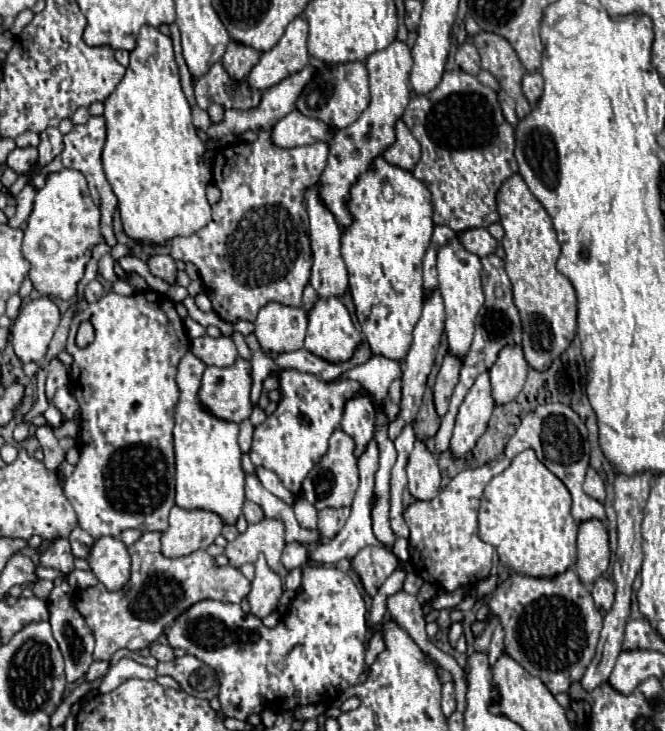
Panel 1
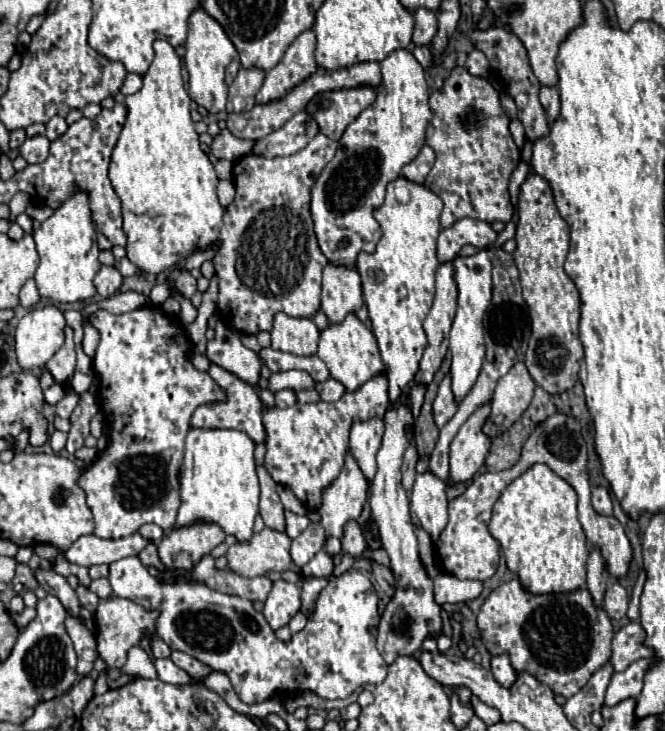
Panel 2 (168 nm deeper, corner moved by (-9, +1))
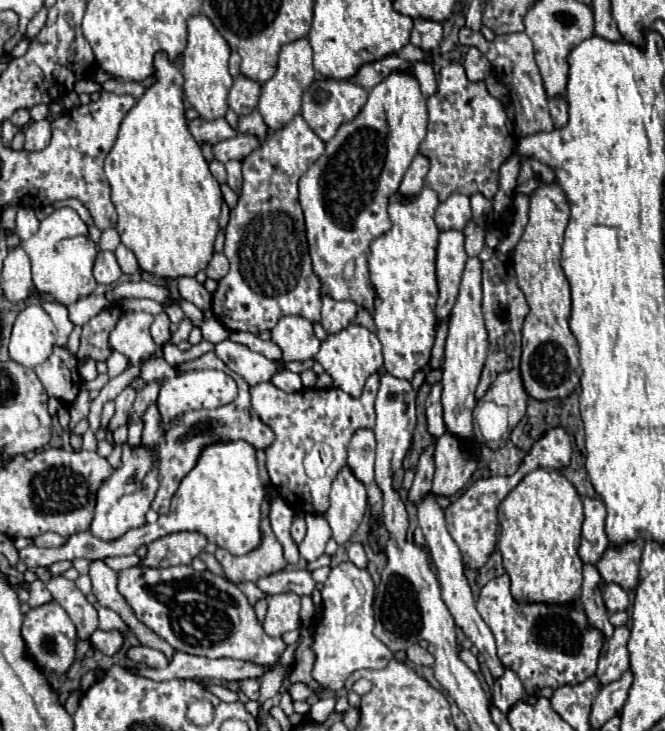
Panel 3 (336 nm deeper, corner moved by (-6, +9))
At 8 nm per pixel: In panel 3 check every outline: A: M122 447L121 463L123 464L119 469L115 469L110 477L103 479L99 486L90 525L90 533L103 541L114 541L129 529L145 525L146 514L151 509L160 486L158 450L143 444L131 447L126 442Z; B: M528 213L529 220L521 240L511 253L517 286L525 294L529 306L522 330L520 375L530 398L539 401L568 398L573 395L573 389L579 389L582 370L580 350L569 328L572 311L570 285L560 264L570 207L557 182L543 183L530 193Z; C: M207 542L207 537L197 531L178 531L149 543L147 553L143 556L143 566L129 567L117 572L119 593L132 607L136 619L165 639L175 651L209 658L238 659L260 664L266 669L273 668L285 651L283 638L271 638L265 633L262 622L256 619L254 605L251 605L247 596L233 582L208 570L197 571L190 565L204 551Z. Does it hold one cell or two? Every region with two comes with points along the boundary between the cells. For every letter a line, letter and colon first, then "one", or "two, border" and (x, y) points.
A: one
B: one
C: two, border (189, 564), (182, 563), (165, 567), (143, 566)

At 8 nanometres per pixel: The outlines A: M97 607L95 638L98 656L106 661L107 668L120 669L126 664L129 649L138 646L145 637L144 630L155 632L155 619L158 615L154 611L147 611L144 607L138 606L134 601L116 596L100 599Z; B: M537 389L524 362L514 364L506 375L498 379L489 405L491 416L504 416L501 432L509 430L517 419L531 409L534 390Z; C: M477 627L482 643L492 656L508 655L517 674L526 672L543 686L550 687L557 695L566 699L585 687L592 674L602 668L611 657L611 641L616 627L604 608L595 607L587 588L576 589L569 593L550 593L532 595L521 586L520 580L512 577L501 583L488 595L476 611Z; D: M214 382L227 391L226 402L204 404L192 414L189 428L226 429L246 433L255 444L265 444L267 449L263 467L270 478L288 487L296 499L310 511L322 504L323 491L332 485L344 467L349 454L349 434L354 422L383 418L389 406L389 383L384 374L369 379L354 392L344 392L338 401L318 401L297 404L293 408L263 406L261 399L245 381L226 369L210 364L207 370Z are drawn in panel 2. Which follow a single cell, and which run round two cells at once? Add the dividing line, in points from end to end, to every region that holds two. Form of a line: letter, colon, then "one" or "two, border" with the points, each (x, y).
A: one
B: one
C: one
D: two, border (263, 406), (260, 410), (262, 424), (266, 433), (265, 444)

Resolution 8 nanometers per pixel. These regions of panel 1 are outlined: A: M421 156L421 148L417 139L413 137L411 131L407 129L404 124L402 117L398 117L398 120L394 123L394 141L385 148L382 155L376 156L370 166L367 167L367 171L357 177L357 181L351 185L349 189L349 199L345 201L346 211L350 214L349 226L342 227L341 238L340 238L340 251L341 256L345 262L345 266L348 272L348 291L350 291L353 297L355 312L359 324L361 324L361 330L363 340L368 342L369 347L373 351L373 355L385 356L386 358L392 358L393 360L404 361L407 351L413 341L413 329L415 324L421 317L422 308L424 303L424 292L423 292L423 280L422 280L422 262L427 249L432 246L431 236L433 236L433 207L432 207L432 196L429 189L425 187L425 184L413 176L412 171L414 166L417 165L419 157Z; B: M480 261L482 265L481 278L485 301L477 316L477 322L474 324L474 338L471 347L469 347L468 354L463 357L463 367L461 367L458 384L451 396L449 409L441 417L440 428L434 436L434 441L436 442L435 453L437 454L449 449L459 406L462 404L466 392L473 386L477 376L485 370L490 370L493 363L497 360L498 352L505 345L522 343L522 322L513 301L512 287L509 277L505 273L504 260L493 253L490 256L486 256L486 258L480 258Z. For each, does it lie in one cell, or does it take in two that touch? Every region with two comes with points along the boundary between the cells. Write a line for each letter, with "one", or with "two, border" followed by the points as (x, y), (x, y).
A: two, border (381, 155), (390, 163), (411, 171)
B: one

